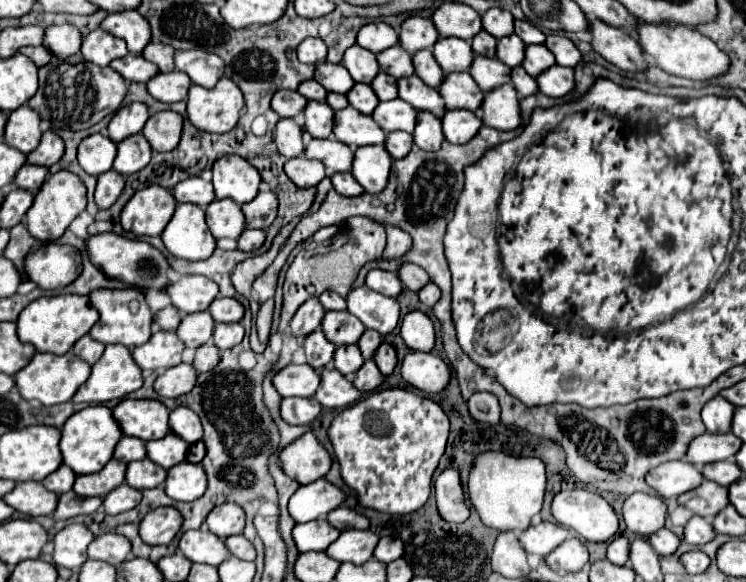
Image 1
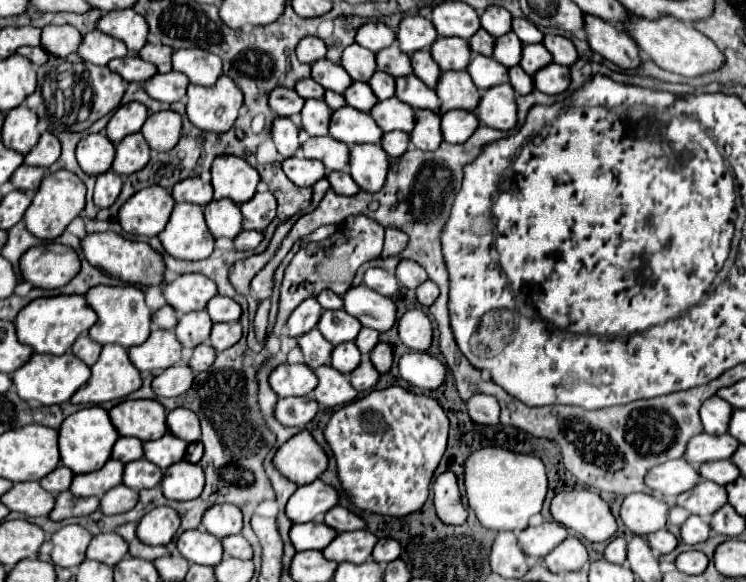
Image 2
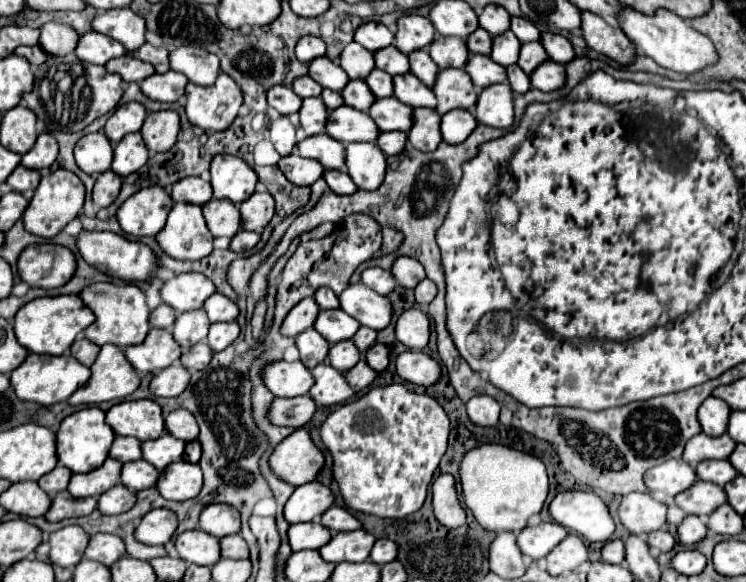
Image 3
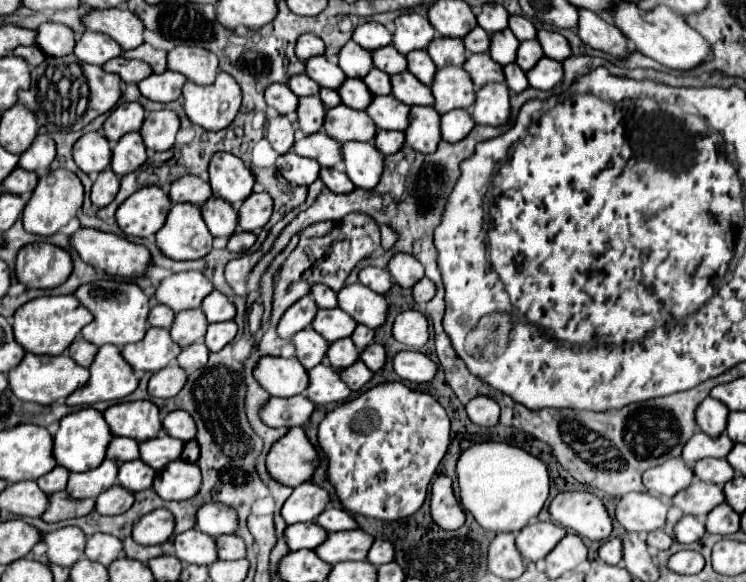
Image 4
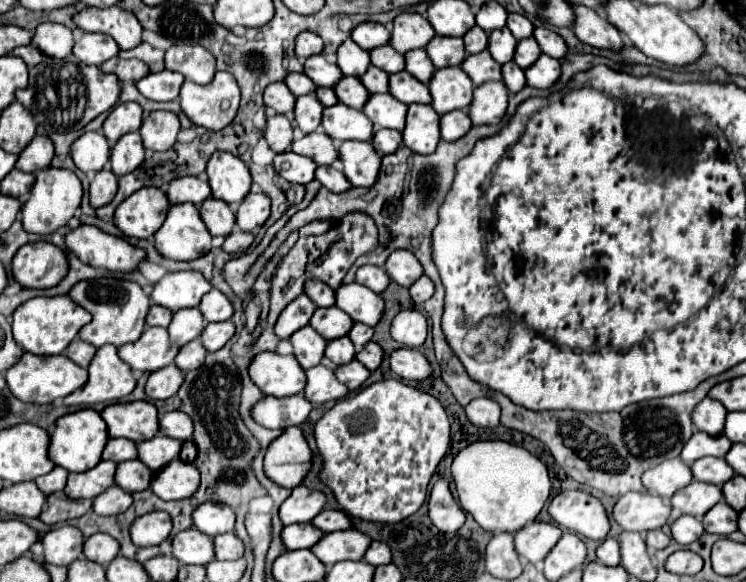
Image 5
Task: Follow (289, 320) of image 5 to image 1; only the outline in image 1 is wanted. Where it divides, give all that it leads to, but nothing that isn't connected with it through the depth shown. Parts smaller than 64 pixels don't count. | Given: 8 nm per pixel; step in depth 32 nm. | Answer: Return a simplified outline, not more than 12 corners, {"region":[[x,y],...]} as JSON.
{"region":[[318,298],[306,300],[290,322],[294,336],[308,336],[326,310]]}

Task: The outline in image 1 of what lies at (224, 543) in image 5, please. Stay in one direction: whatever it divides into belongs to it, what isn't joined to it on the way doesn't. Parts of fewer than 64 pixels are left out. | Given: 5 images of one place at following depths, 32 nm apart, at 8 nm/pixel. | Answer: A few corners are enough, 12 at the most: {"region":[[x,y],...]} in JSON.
{"region":[[242,534],[226,540],[230,554],[256,560],[256,550]]}

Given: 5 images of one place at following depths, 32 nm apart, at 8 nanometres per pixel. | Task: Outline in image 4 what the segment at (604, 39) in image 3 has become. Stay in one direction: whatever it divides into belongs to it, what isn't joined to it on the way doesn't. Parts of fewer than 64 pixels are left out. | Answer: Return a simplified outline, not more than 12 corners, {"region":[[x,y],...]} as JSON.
{"region":[[580,12],[578,36],[594,50],[628,58],[626,36],[602,16]]}

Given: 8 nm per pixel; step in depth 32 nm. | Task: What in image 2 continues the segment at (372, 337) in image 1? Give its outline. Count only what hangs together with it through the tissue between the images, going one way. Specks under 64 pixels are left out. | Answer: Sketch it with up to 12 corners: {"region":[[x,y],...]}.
{"region":[[362,328],[356,346],[362,358],[370,358],[370,352],[378,344],[378,332]]}

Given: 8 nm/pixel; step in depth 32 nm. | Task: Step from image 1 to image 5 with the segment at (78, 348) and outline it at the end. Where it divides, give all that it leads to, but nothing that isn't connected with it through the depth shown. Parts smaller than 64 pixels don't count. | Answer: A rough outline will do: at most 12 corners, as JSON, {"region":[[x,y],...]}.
{"region":[[74,338],[66,356],[82,368],[88,368],[96,346]]}

